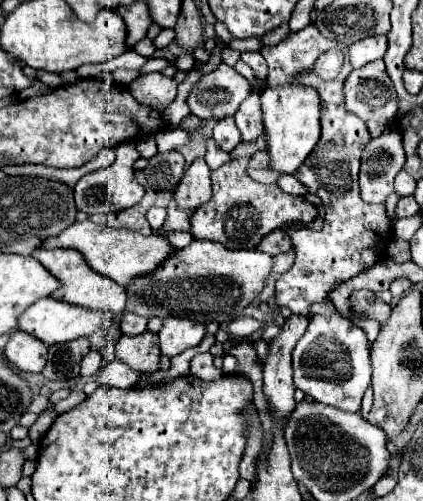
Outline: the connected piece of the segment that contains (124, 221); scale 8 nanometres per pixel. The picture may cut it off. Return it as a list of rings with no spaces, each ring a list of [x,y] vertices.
[[[137,171],[135,177],[137,177],[139,183],[145,185],[145,197],[143,197],[137,205],[133,205],[133,207],[129,207],[129,209],[123,209],[121,213],[91,215],[89,219],[91,219],[93,223],[107,225],[107,227],[113,227],[113,229],[131,229],[131,231],[139,231],[139,233],[143,233],[143,235],[151,235],[153,229],[149,227],[149,223],[147,223],[147,219],[145,219],[145,213],[147,213],[147,209],[155,203],[157,195],[155,195],[153,189],[149,189],[149,183],[145,181],[145,177],[143,177],[141,171]]]

